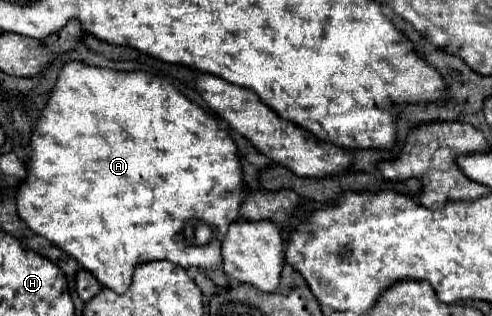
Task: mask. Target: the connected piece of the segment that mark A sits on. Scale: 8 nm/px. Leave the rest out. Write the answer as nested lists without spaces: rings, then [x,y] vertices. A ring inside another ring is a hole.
[[[68,62],[64,64],[58,82],[50,94],[50,100],[46,108],[42,110],[42,116],[32,132],[32,158],[28,162],[28,176],[22,182],[16,204],[18,204],[18,214],[20,218],[32,228],[36,234],[48,238],[54,242],[58,248],[66,250],[72,258],[78,260],[82,268],[92,272],[104,288],[110,288],[118,294],[126,292],[132,280],[132,272],[138,264],[154,262],[154,260],[168,260],[174,262],[176,266],[182,268],[218,268],[222,266],[222,256],[220,256],[220,244],[224,240],[224,234],[232,222],[240,220],[240,206],[246,198],[246,182],[244,182],[244,170],[240,164],[238,156],[238,146],[232,140],[232,136],[218,126],[218,120],[210,116],[206,110],[190,102],[178,88],[168,84],[164,78],[152,76],[148,72],[118,72],[118,70],[108,70],[108,68],[96,68],[96,66],[86,66],[82,62]],[[206,224],[212,228],[212,238],[206,244],[200,244],[196,240],[196,226]]]

